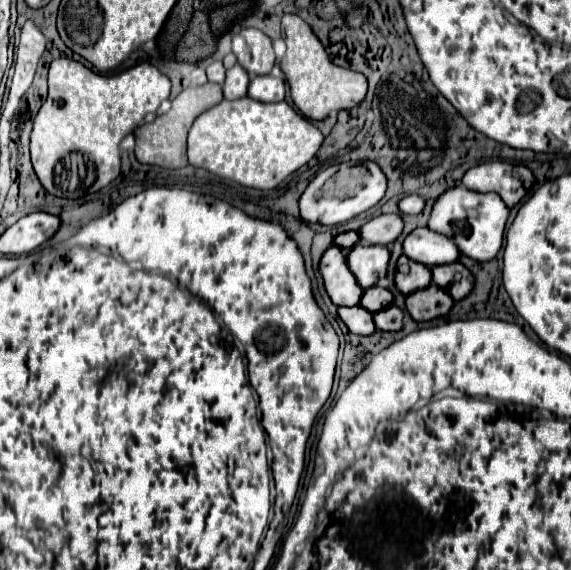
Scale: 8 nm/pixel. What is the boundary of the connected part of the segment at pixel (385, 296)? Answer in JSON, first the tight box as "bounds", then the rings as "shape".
{"bounds":[360,286,394,312],"shape":[[[372,286],[372,288],[368,288],[368,290],[364,292],[360,304],[362,304],[364,308],[368,308],[370,312],[380,312],[380,310],[388,308],[388,306],[392,304],[392,300],[394,300],[394,298],[392,298],[392,292],[390,292],[390,290],[380,288],[380,286]]]}

